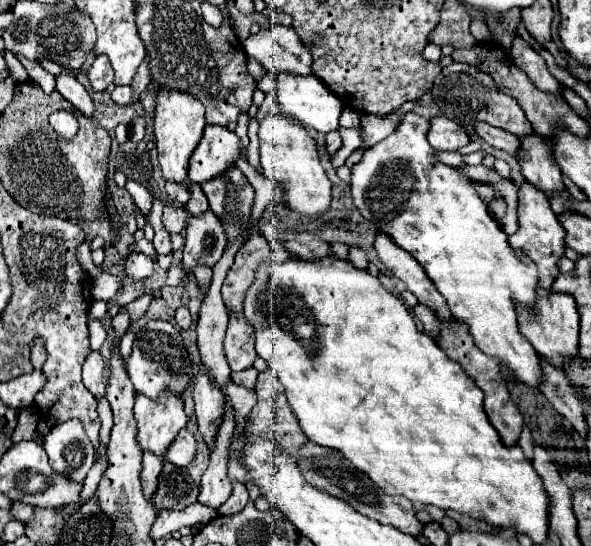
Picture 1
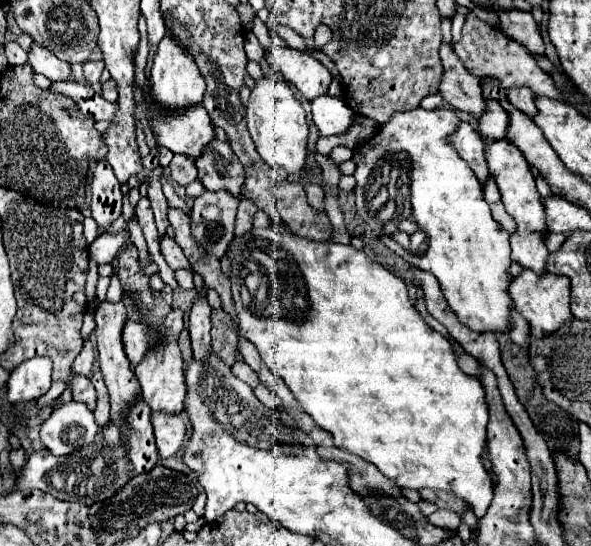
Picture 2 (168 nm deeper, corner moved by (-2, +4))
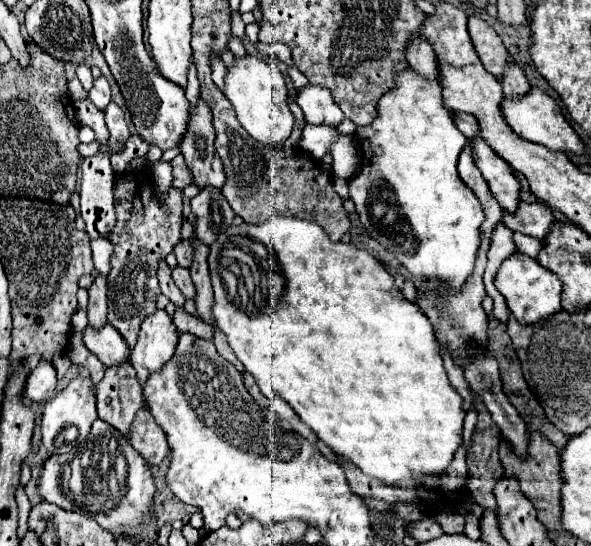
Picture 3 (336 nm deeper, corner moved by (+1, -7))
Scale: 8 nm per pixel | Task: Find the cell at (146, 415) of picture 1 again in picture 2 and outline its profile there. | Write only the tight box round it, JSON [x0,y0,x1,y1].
[135,309,185,413]

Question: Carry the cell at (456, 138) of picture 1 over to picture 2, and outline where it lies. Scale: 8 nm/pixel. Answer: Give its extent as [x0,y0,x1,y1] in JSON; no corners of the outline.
[451,123,489,185]

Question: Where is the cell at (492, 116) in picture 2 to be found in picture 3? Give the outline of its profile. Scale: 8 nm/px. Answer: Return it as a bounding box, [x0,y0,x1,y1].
[456,114,480,140]

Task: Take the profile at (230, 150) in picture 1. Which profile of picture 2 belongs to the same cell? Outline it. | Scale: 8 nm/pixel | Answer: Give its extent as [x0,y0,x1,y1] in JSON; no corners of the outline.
[143,85,213,157]

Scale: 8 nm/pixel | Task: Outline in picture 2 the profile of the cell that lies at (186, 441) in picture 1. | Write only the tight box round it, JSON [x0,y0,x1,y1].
[151,413,185,457]

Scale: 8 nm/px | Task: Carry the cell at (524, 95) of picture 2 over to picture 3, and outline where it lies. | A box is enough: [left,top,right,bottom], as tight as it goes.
[500,64,532,98]

